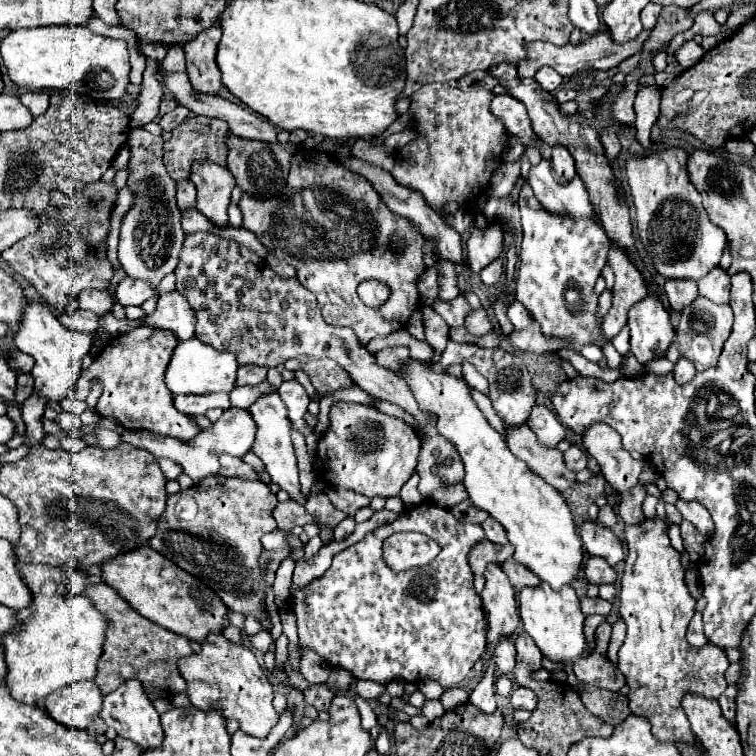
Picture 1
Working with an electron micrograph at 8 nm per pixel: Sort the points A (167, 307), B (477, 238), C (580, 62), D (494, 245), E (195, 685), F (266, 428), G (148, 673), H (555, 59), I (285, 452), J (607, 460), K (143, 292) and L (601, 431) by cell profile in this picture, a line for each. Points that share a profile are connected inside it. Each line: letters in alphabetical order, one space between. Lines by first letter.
A
B D
C H
E
F I
G
J L
K

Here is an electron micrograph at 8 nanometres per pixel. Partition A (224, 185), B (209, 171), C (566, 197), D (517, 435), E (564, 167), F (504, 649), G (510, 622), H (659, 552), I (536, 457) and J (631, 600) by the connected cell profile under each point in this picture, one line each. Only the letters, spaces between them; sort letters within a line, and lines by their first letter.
A B
C
D I
E
F
G
H J

